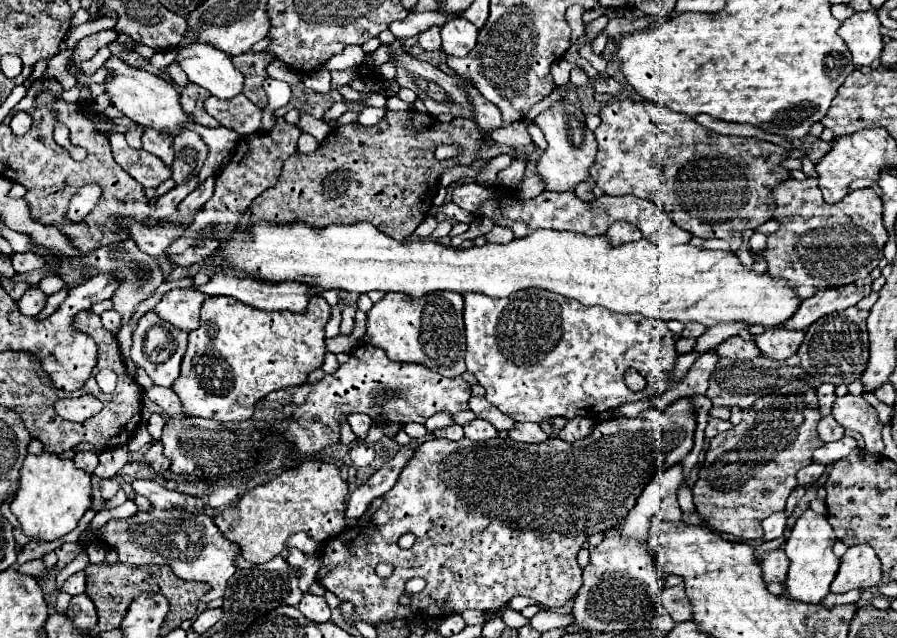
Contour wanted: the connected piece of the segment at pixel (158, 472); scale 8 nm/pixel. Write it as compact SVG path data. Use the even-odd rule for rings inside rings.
M154 442L150 448L148 448L148 452L144 454L144 460L146 460L146 464L152 468L152 472L154 472L154 476L158 476L158 478L164 478L164 472L168 470L168 466L170 466L170 460L162 454L162 444L160 442Z

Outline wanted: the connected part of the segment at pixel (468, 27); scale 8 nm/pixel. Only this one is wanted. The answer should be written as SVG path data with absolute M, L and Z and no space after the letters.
M456 18L442 28L442 50L448 56L464 58L476 46L478 30L466 18Z

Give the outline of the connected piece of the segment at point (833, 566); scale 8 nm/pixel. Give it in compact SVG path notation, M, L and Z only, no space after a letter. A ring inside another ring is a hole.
M808 508L796 520L796 526L792 528L792 536L784 544L786 556L792 562L786 582L784 582L786 594L790 598L806 602L806 604L818 604L830 592L830 584L832 584L832 580L838 572L838 564L840 564L840 560L832 554L834 542L836 542L836 534L834 534L832 526L828 524L826 516L816 514L814 510Z

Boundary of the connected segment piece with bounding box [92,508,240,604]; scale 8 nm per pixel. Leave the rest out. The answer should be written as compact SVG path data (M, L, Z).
M154 508L152 512L138 512L128 520L110 520L104 528L100 528L94 534L92 540L102 542L110 548L118 548L118 560L124 564L170 566L178 578L200 580L210 584L212 590L200 599L200 603L204 604L222 598L228 578L238 570L234 560L240 554L240 546L226 540L212 522L212 518L204 512L192 514L188 510L176 508Z

